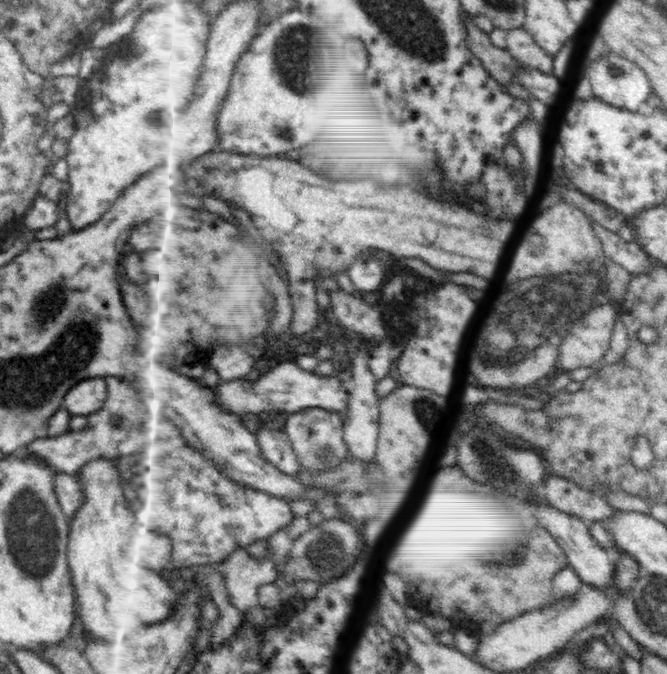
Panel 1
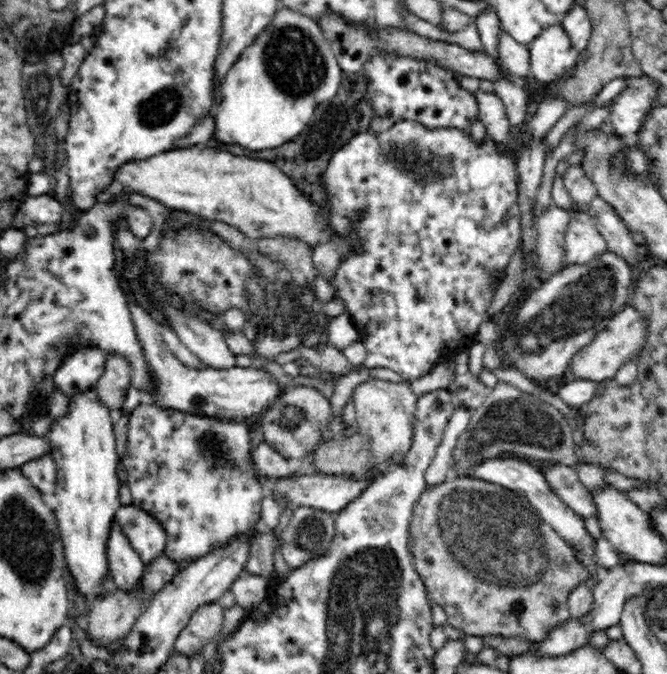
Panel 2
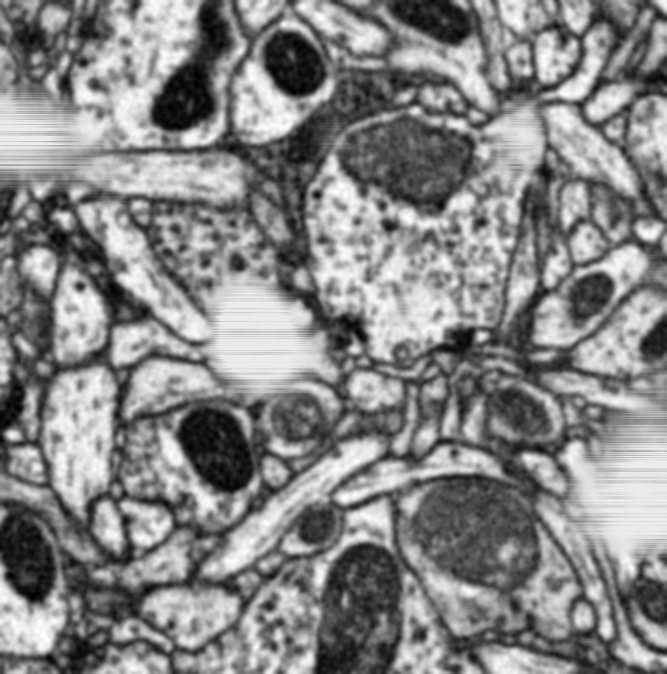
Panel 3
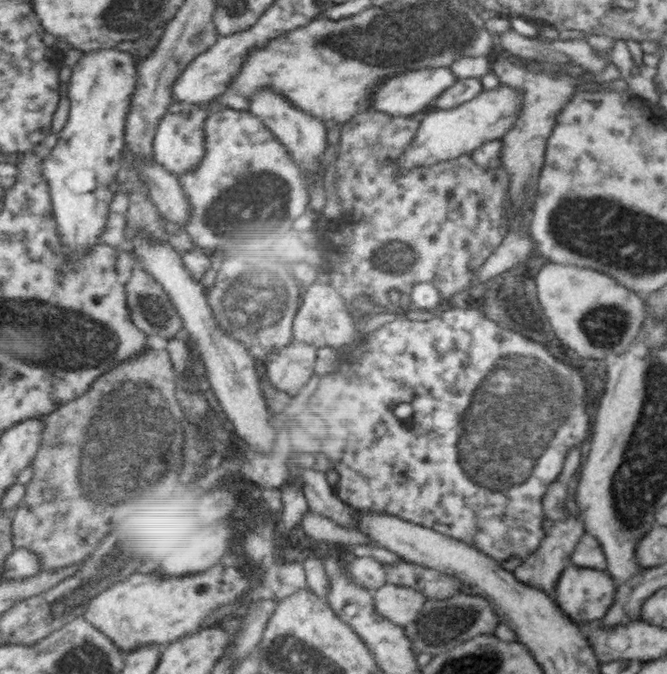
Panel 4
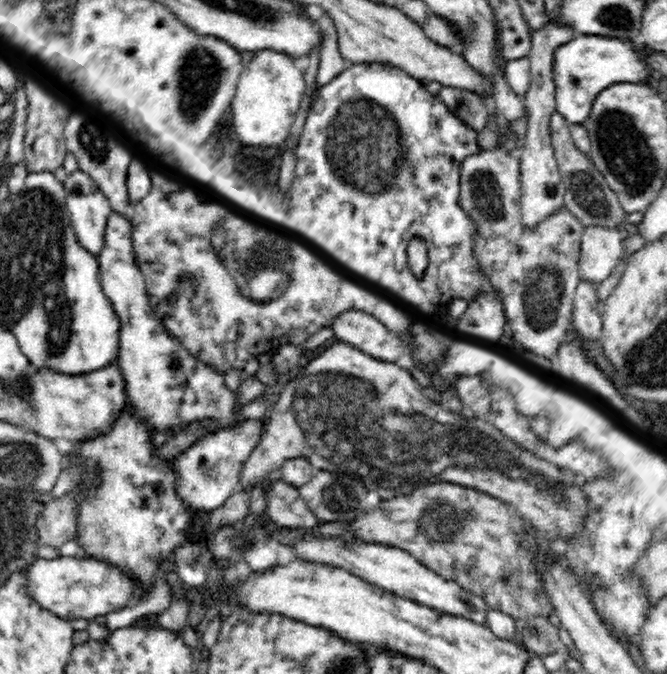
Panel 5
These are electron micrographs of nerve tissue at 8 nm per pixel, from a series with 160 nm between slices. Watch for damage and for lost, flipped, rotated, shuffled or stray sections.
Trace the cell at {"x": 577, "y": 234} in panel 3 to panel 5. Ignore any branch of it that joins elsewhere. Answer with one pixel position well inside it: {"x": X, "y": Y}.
{"x": 601, "y": 249}

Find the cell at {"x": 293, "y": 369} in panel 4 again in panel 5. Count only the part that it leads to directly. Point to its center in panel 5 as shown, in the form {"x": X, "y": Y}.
{"x": 356, "y": 329}

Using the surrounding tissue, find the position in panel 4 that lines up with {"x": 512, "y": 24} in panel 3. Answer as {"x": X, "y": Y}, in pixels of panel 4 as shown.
{"x": 628, "y": 544}

